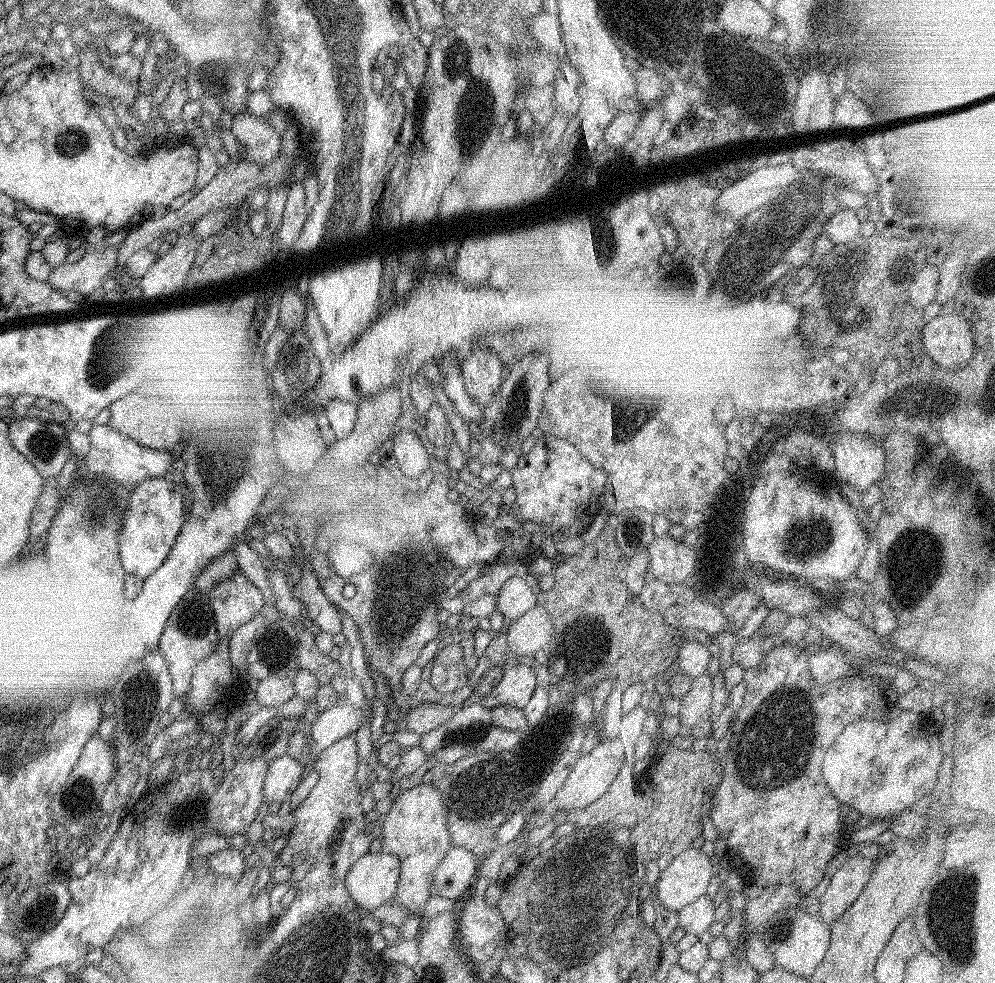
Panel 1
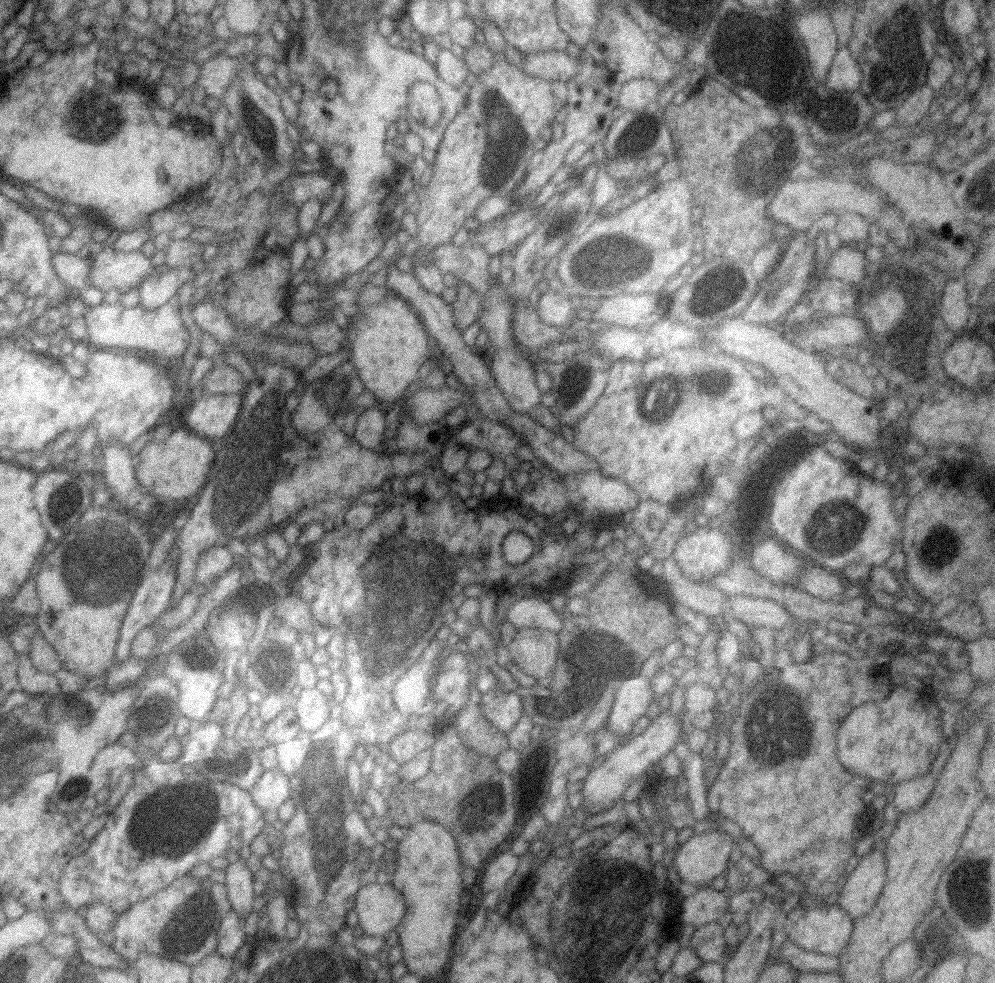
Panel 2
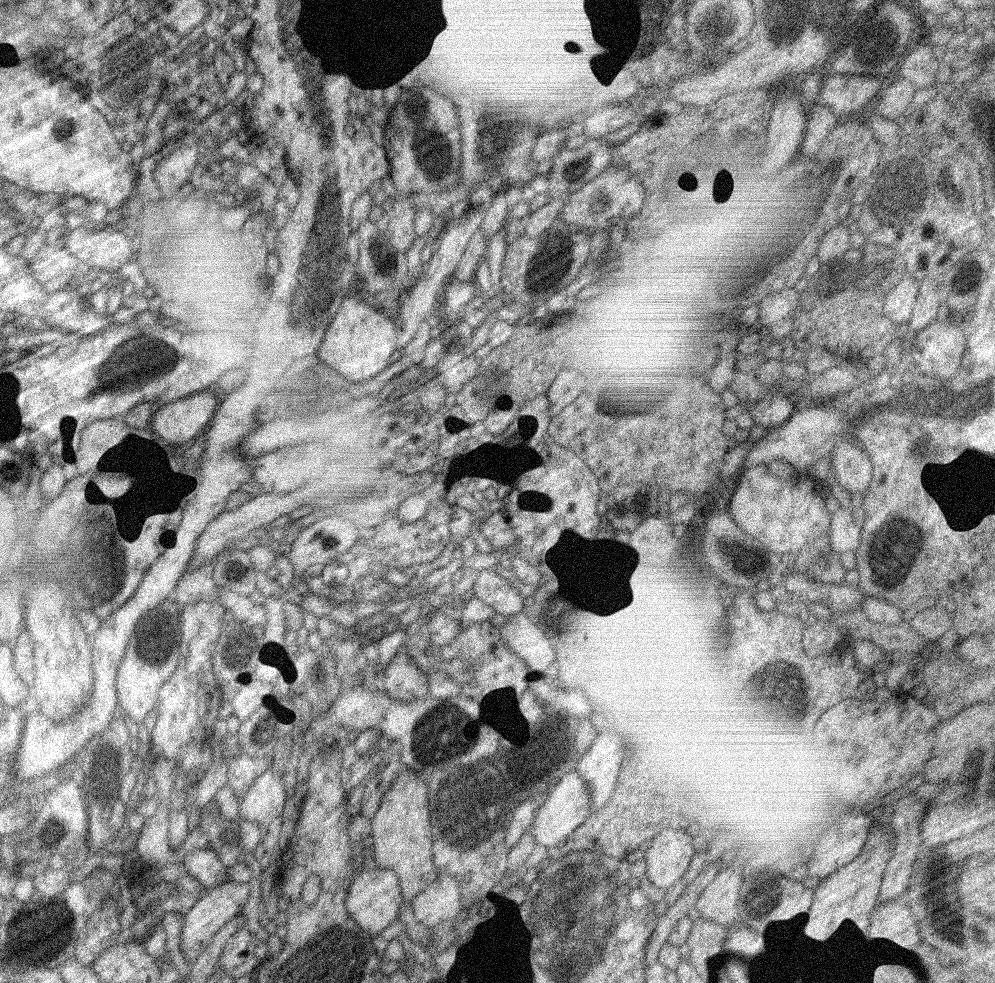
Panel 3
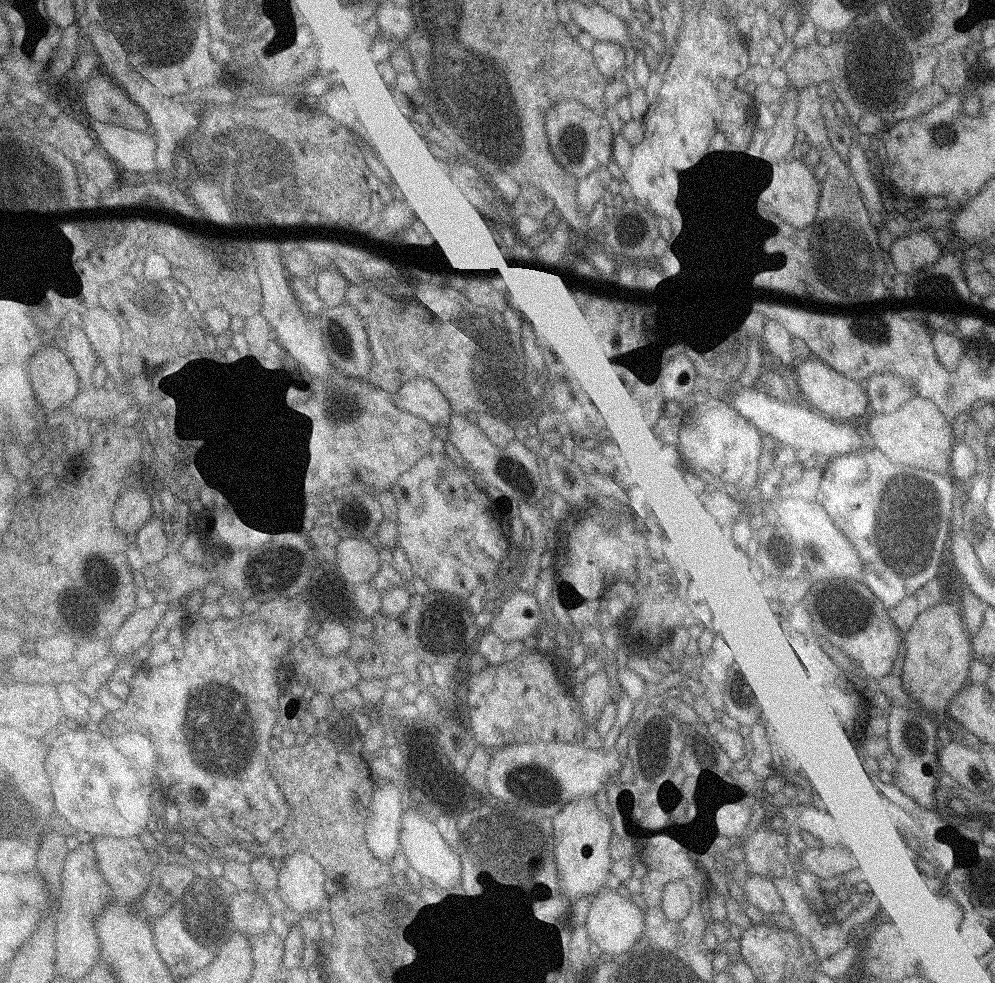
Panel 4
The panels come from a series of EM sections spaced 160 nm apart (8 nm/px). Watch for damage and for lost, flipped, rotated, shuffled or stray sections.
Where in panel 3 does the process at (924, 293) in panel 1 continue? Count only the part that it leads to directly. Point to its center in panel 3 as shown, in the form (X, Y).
(899, 302)

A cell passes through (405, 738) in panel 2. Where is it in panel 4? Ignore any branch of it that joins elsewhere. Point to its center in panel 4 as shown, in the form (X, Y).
(597, 688)

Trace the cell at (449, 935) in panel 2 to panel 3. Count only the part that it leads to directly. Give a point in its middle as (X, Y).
(401, 833)

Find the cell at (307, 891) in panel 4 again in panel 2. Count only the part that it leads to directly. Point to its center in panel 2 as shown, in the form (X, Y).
(699, 861)

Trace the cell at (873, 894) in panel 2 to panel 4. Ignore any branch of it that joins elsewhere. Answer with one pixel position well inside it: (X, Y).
(125, 863)

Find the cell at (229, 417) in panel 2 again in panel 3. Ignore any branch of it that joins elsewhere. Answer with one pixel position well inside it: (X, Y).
(183, 420)

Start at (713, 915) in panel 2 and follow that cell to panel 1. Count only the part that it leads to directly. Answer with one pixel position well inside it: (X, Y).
(696, 918)

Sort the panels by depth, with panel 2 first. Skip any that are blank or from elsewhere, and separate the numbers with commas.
2, 1, 3, 4

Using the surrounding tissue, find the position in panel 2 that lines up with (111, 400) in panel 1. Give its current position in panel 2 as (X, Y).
(123, 448)

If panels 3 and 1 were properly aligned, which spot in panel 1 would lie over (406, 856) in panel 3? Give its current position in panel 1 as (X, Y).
(404, 836)

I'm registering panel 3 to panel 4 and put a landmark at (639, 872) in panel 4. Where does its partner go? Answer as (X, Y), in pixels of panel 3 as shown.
(340, 846)

